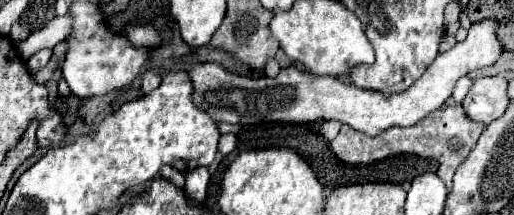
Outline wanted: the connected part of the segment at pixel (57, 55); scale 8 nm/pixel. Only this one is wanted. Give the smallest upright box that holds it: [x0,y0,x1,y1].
[33,41,67,107]

